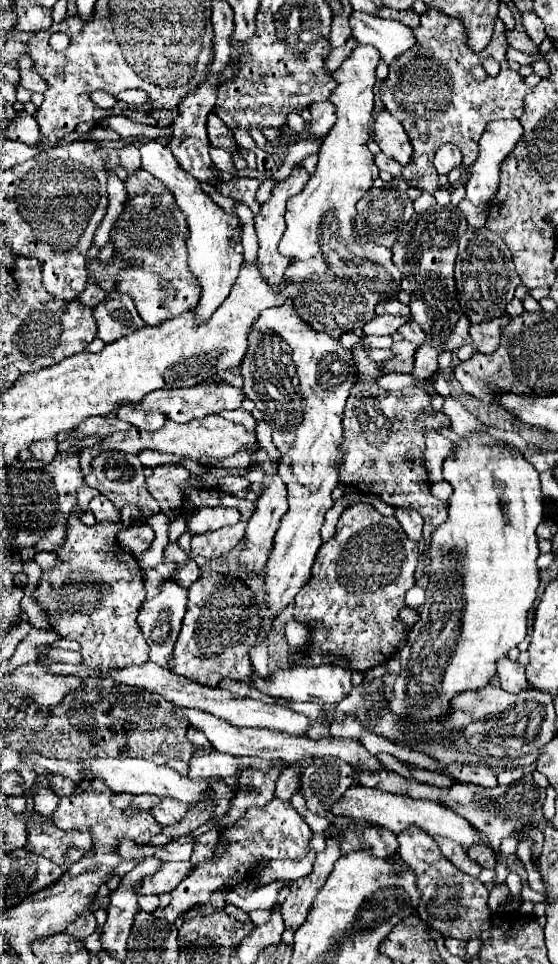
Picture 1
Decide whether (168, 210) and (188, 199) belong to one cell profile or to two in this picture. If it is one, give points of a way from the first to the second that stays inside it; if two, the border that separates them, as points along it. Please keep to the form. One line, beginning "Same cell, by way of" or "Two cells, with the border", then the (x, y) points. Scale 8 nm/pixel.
Two cells, with the border (142, 167), (160, 180), (160, 182), (163, 182), (174, 193), (176, 202), (187, 216), (189, 226), (187, 263), (190, 272), (197, 278), (199, 284)

